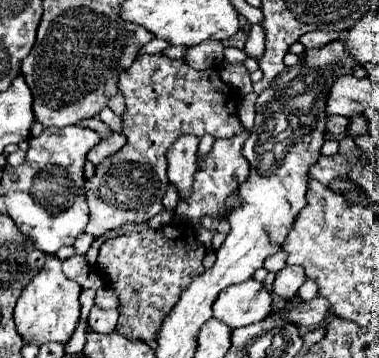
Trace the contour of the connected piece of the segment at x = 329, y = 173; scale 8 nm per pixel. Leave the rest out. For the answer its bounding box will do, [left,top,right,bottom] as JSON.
[308,154,352,186]

